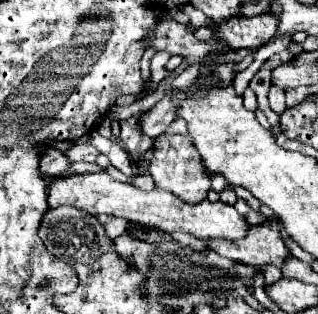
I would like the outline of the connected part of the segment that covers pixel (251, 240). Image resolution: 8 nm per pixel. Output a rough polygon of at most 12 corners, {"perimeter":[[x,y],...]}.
{"perimeter":[[281,218],[253,226],[247,238],[209,240],[233,262],[283,268],[291,256]]}

